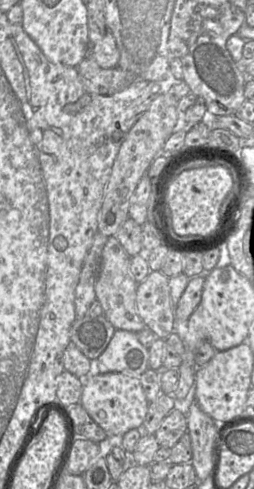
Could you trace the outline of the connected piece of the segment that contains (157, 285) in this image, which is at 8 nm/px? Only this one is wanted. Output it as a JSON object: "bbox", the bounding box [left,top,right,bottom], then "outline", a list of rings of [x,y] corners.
{"bbox":[136,271,175,338],"outline":[[[152,271],[136,290],[136,309],[144,324],[160,338],[167,338],[175,330],[175,304],[172,302],[169,278],[160,271]]]}

